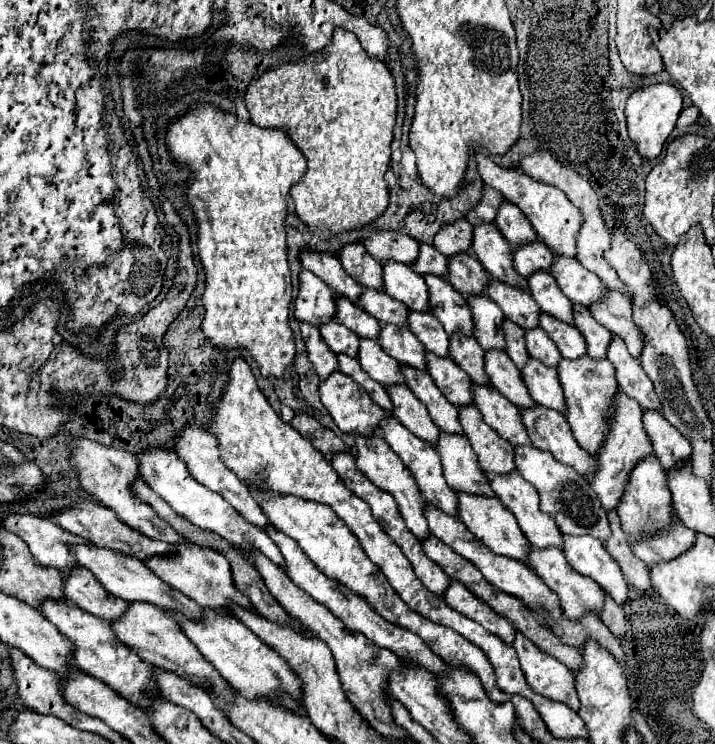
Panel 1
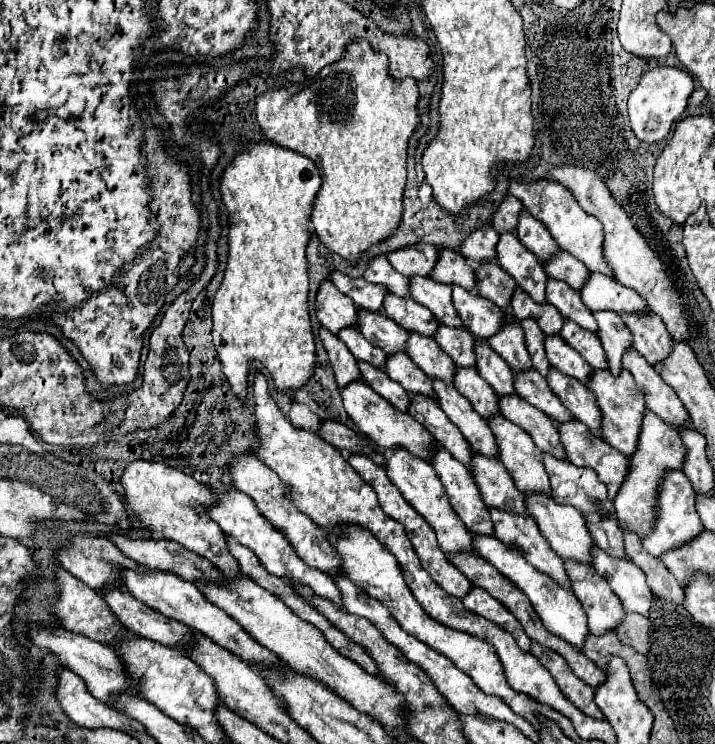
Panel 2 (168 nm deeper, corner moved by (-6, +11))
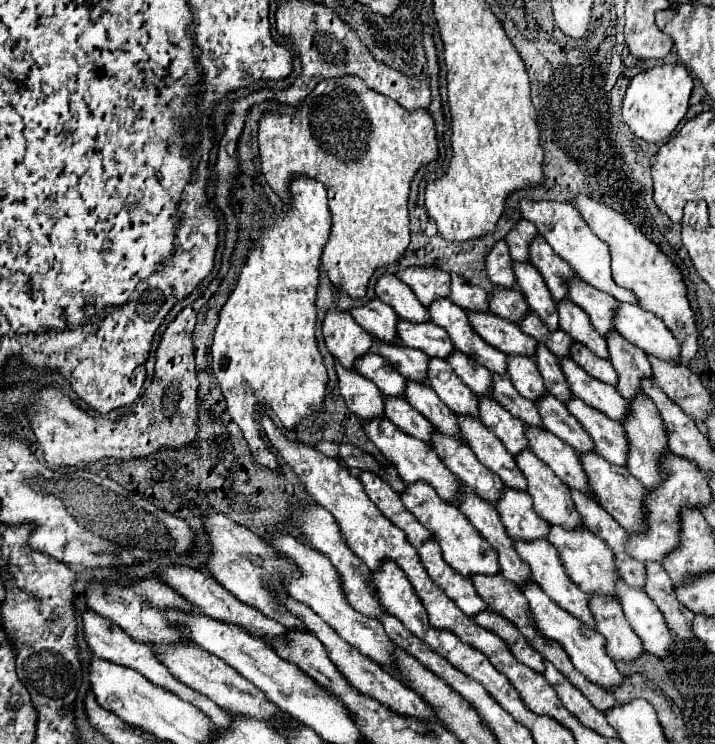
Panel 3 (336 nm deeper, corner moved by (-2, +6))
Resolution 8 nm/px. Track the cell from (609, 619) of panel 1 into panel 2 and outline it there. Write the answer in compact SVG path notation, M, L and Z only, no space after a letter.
M627 613L625 621L617 629L617 637L621 643L633 647L637 653L647 655L647 651L649 651L649 621L643 615Z

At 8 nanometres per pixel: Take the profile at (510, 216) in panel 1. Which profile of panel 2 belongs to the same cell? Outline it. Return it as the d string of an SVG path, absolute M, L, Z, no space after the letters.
M521 213L519 217L519 225L517 225L517 239L531 251L535 253L535 257L545 263L549 261L549 257L553 257L559 247L555 245L553 237L549 237L545 225L537 223L535 217L529 217L529 213Z

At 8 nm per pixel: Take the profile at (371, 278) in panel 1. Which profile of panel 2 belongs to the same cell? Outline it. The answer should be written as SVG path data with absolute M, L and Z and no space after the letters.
M385 255L375 257L367 271L365 271L365 281L369 283L379 283L383 287L387 287L389 293L397 295L397 297L407 297L409 295L409 277L401 277L401 273L397 273Z

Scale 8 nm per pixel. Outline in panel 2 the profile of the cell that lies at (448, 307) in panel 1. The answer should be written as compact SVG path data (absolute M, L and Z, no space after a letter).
M453 285L453 303L465 329L481 339L489 339L493 333L499 333L507 323L515 321L493 301L483 299L481 295L471 295L457 285Z

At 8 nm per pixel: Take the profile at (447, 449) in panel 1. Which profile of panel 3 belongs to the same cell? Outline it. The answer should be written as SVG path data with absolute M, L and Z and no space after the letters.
M505 486L501 490L501 498L495 502L495 508L509 536L515 536L521 540L533 540L533 538L547 536L549 522L541 520L533 512L533 500L529 498L529 494Z

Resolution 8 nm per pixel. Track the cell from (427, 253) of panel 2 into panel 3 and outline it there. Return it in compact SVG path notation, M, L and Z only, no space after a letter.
M409 266L399 270L397 278L401 278L415 292L423 306L429 306L435 298L449 294L449 274L433 270L433 266Z

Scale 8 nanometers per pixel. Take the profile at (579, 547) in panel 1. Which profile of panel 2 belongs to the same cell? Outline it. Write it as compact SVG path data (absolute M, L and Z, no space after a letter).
M593 545L593 569L609 581L611 589L629 613L649 617L653 595L645 581L645 573L633 565L633 561L617 561Z

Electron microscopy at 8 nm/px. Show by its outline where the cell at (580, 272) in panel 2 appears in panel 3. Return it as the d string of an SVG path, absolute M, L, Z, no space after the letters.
M571 278L567 282L567 294L569 294L569 300L579 304L589 314L591 324L597 328L597 332L601 336L605 336L609 330L613 330L611 316L613 316L613 308L617 306L615 298L589 286L587 282L583 282L579 278Z

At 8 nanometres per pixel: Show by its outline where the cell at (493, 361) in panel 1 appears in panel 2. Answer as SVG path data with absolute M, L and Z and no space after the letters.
M535 369L515 373L515 389L517 389L519 397L523 397L533 407L541 409L553 421L567 423L567 421L575 419L569 413L569 409L553 395L553 391L547 385L547 379L541 373L537 373Z

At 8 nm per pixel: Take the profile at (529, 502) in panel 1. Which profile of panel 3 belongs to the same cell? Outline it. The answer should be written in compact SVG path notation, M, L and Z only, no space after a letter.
M549 526L549 534L547 540L557 548L559 558L565 566L567 576L587 594L615 594L615 580L619 578L615 564L613 564L613 552L609 550L609 546L605 546L605 542L601 542L601 538L597 538L597 534L593 534L589 528L585 526L577 526L573 530L567 530L563 526Z

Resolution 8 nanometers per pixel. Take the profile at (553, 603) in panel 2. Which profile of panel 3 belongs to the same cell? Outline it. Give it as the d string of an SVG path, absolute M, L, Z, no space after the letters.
M527 580L527 582L523 582L519 588L521 588L521 592L525 594L525 598L527 598L527 602L529 602L529 608L531 608L531 614L533 614L533 618L535 618L537 630L539 630L545 638L551 638L551 640L559 642L559 644L565 648L565 652L569 654L573 666L575 666L581 674L585 674L591 682L595 682L595 684L599 684L599 686L603 686L603 688L609 688L609 690L611 690L613 686L621 684L621 674L619 674L619 670L615 668L615 662L613 662L613 660L607 656L607 652L605 652L605 638L603 638L597 630L587 628L579 618L575 618L575 616L567 614L563 608L559 608L559 606L541 590L541 586L537 586L537 582Z

